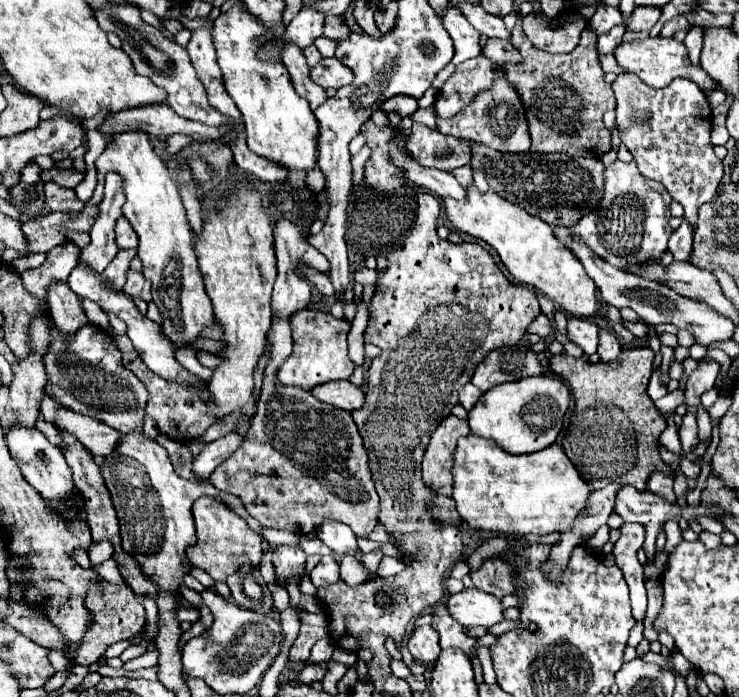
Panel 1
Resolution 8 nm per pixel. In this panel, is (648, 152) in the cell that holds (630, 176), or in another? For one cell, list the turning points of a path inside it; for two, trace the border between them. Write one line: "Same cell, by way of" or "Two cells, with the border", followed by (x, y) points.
Two cells, with the border (633, 161), (637, 165), (639, 172), (642, 172), (651, 180), (660, 182), (660, 185), (664, 186), (664, 189), (671, 195), (672, 201)

